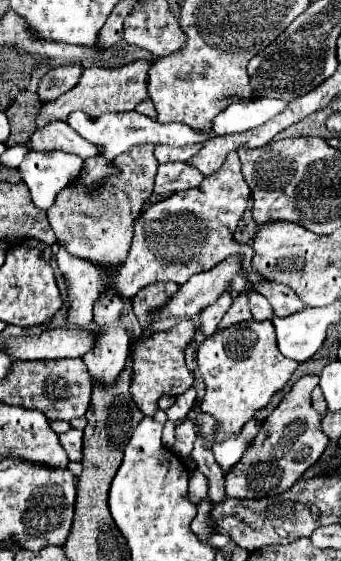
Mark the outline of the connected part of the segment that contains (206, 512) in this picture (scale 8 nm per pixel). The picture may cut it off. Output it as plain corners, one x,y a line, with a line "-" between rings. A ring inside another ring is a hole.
203,498
203,502
197,504
197,516
191,522
193,534
203,544
209,544
209,538
215,534
215,522
211,522
211,506
213,502
209,498

